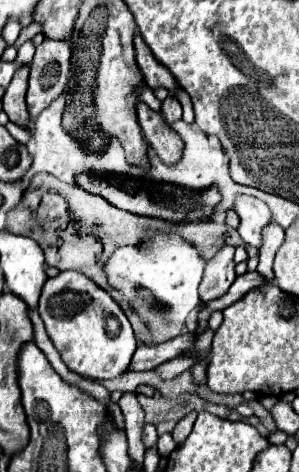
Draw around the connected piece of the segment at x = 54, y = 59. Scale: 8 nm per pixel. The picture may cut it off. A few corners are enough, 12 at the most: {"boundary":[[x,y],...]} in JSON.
{"boundary":[[46,38],[30,64],[36,118],[70,78],[70,42]]}

